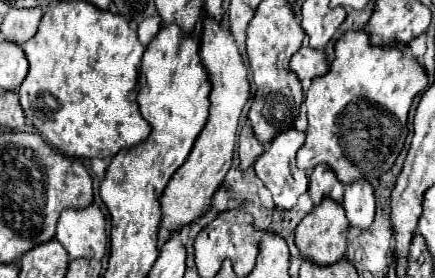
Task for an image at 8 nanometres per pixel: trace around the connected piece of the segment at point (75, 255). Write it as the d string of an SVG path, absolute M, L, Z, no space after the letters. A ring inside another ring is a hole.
M97 205L89 209L65 209L57 221L55 239L65 247L69 259L101 259L107 251L105 217Z

